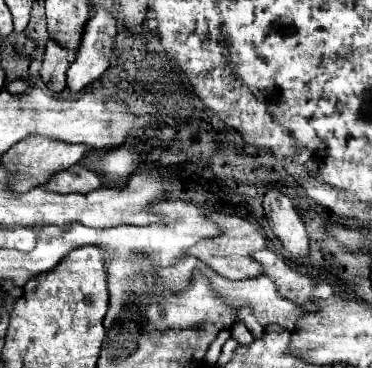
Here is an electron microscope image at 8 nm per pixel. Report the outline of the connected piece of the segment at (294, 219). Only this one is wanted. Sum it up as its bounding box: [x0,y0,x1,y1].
[263,188,309,258]

